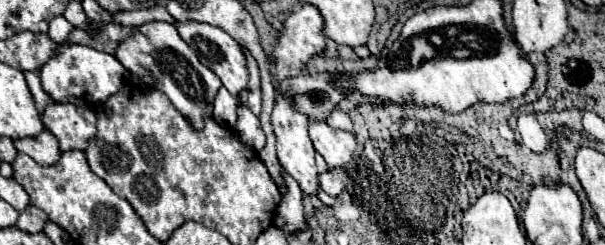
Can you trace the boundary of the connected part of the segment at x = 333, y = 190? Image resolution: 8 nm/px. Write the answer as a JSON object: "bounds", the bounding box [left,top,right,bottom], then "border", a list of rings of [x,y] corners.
{"bounds":[320,170,342,196],"border":[[[326,170],[322,176],[320,176],[320,186],[326,194],[330,196],[338,196],[342,192],[342,180],[332,172],[332,170]]]}

